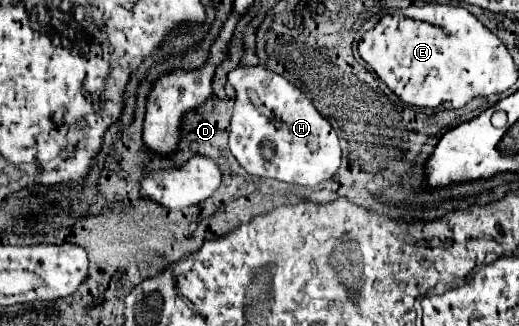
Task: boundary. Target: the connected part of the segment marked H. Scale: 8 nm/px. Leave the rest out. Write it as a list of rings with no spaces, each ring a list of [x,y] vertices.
[[[237,66],[227,78],[237,90],[229,148],[245,172],[301,186],[317,186],[337,172],[343,154],[337,130],[299,88],[261,66]]]

